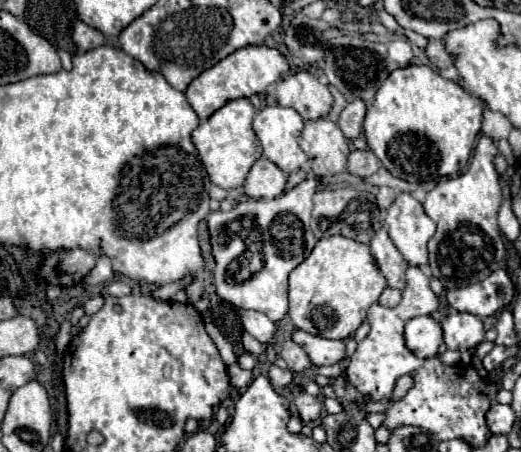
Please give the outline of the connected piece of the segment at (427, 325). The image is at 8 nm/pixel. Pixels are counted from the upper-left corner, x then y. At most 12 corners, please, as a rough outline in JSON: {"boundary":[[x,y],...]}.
{"boundary":[[430,315],[404,329],[406,347],[420,359],[434,357],[442,329]]}

